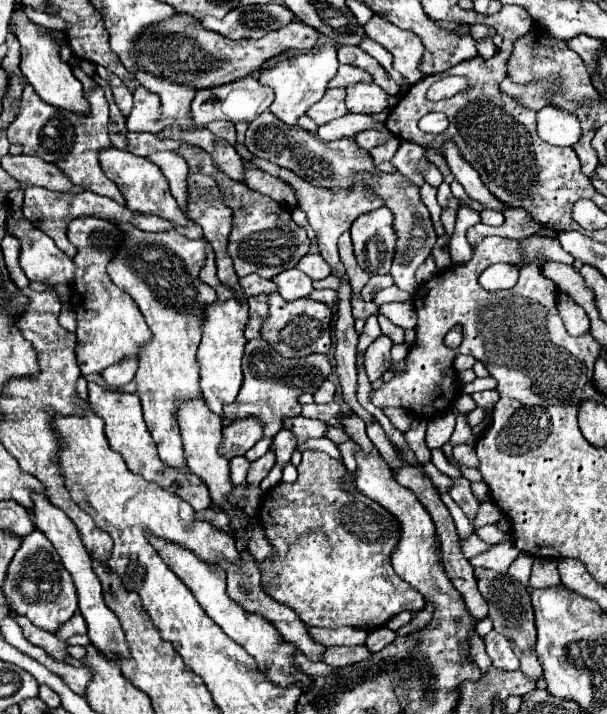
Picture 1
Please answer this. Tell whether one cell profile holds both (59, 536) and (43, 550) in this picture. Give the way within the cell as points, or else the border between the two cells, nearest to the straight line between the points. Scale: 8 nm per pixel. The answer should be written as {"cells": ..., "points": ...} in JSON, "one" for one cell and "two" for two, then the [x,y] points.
{"cells":"two","points":[[34,530],[40,531],[51,541],[59,557],[61,557],[65,569],[71,574],[75,589],[77,590],[78,610]]}

